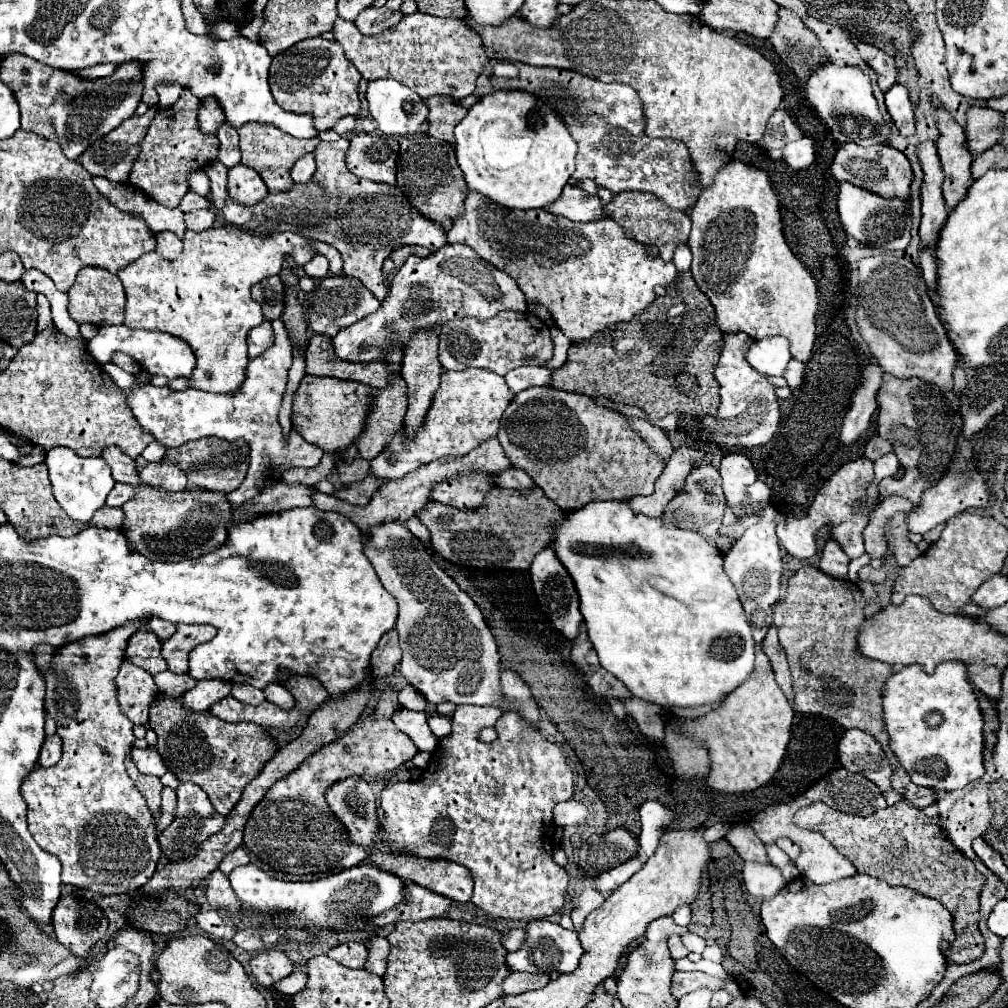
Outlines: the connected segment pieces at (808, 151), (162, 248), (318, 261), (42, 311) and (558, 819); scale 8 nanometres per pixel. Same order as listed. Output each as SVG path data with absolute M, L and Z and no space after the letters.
M803 137L799 141L793 141L785 145L783 159L793 169L805 169L815 161L815 141L811 137Z
M163 231L157 237L157 247L155 253L159 253L163 259L175 259L181 253L181 239L169 231Z
M315 255L309 263L303 265L303 269L305 269L305 273L307 273L309 277L319 277L319 279L323 279L325 275L329 275L329 261L327 261L327 257L323 257L323 255Z
M37 295L37 327L41 331L41 329L47 329L51 325L53 325L53 321L51 321L49 301L45 295Z
M567 799L567 801L561 801L553 807L553 815L555 815L555 825L567 827L567 825L585 823L589 811L587 811L585 803L575 801L575 799Z

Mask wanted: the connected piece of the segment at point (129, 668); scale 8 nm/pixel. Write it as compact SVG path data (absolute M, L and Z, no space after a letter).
M123 663L115 679L117 701L123 709L123 715L133 723L147 723L147 709L157 697L157 687L153 677L137 665Z

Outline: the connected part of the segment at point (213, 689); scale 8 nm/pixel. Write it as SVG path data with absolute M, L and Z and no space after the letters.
M203 679L203 681L199 681L197 689L187 691L181 701L183 701L183 707L187 707L187 711L203 713L215 701L229 695L229 691L231 691L231 683L223 683L217 679Z

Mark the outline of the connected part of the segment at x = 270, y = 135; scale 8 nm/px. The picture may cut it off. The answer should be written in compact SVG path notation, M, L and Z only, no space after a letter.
M247 123L243 127L239 127L239 137L241 137L241 143L239 143L239 149L241 149L241 163L255 169L261 179L265 181L267 189L271 195L275 193L283 193L285 189L291 189L295 183L291 181L291 165L311 153L317 143L319 143L319 137L313 137L313 139L295 139L283 131L279 131L277 127L273 125L265 125L265 123Z

